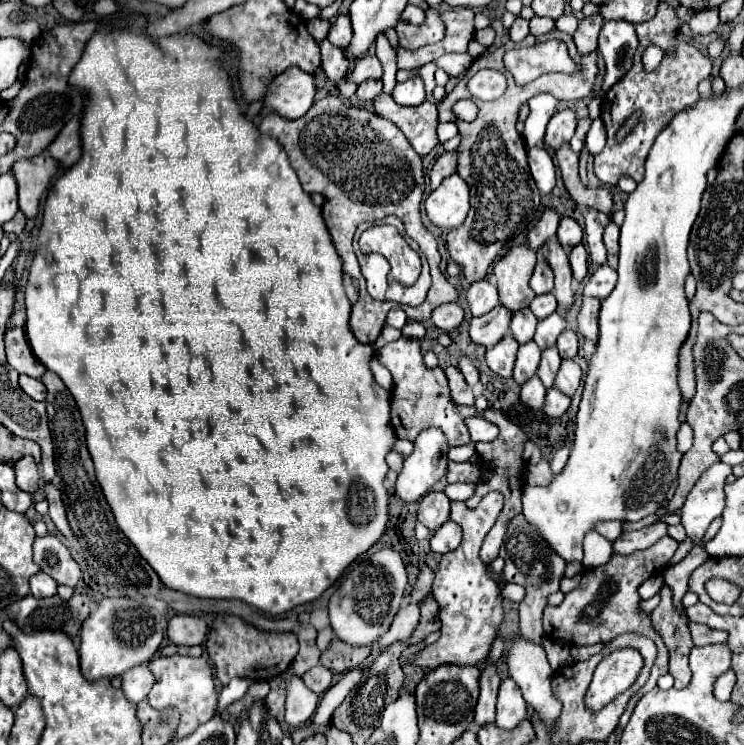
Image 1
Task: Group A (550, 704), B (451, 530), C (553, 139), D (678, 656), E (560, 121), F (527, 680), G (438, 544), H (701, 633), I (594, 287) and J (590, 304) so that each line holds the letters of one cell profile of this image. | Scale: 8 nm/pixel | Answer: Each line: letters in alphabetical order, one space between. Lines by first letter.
A F
B G
C E
D
H
I
J

